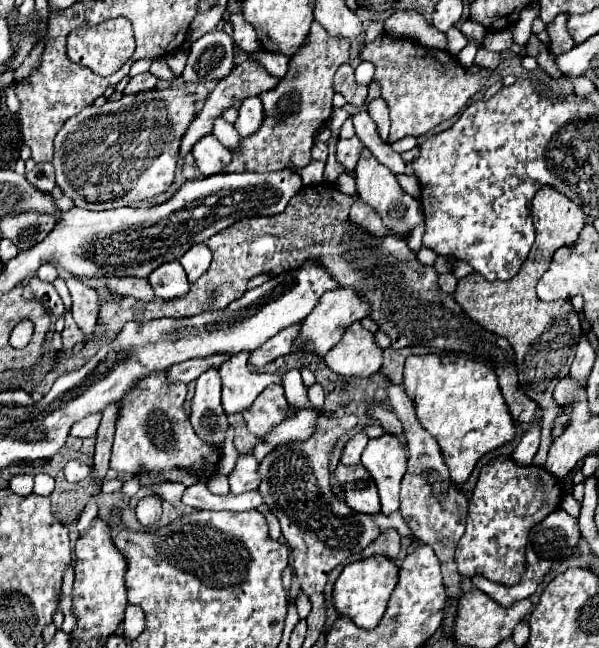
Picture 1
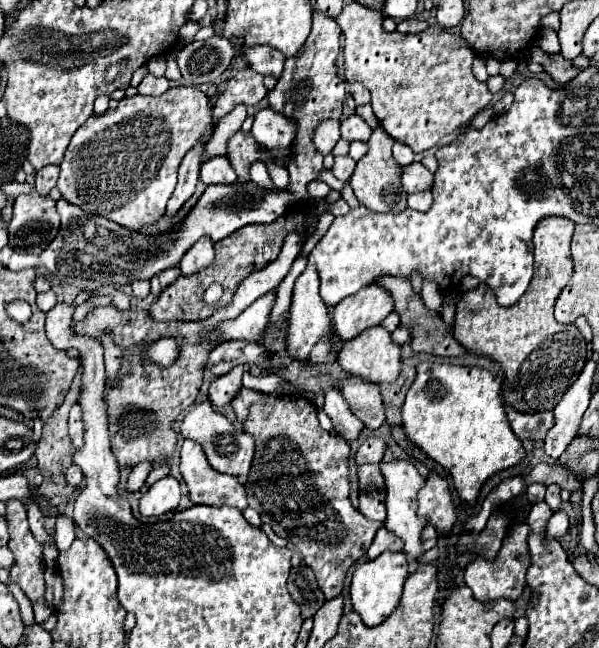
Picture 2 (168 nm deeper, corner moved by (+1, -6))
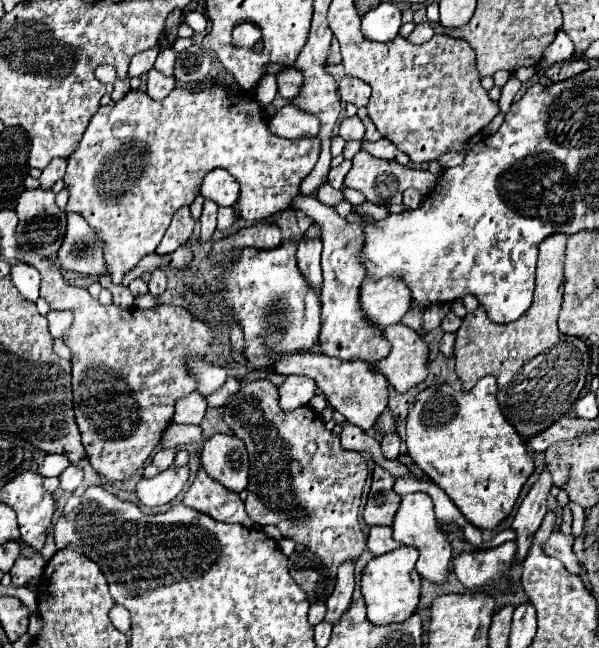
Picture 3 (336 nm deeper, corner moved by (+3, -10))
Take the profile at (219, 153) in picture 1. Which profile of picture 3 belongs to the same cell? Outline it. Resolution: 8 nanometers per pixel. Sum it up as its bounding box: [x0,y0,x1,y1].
[201,168,239,206]

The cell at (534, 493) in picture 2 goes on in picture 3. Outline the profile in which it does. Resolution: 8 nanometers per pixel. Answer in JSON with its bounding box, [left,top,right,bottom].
[513,466,553,562]

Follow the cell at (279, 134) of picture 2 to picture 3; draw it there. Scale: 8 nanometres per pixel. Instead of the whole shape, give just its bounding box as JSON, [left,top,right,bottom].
[267,104,317,138]

